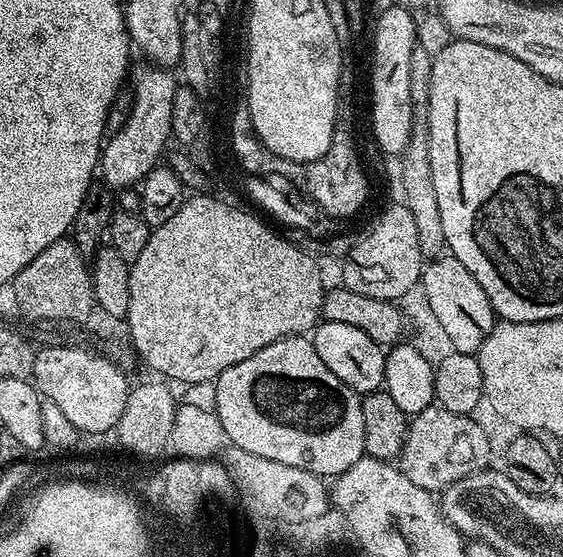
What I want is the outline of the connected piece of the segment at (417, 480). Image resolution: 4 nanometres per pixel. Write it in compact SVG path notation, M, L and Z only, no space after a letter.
M433 404L411 417L398 464L410 482L431 492L441 492L456 481L489 467L490 440L471 415L454 414Z

